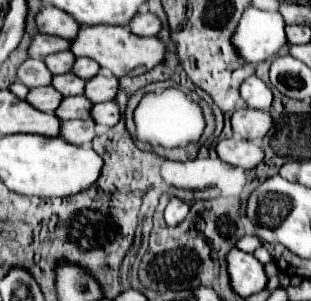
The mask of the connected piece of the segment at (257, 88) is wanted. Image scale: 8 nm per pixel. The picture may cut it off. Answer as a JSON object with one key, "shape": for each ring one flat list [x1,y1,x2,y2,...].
{"shape":[[255,75,247,77,239,85,239,93,241,93,241,99,247,103,247,107,251,107,251,109,267,111,273,101,273,93,269,91,269,87]]}

